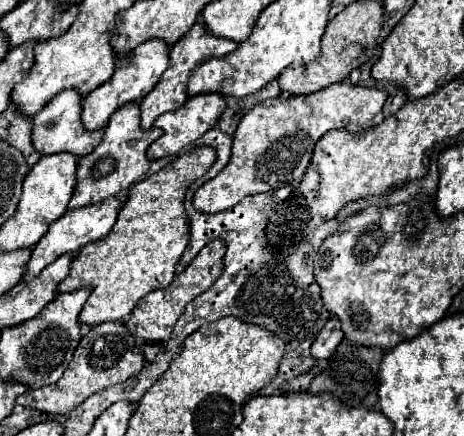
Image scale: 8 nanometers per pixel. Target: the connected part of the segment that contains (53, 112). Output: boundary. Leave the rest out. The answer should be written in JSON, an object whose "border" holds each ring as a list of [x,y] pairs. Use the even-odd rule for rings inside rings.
{"border":[[[65,90],[65,92],[59,92],[57,96],[53,96],[53,100],[49,100],[49,104],[45,104],[45,108],[41,108],[41,112],[37,112],[37,116],[33,116],[33,146],[43,156],[71,152],[71,154],[83,158],[89,152],[93,152],[93,148],[101,142],[103,128],[99,132],[85,132],[85,126],[81,124],[81,102],[83,102],[81,92]]]}

